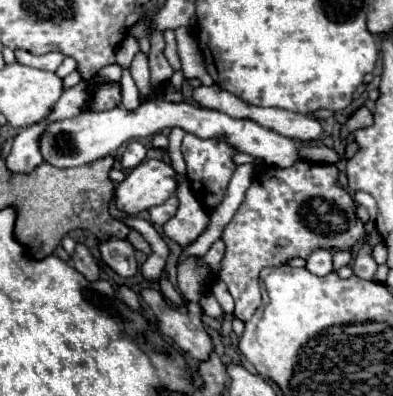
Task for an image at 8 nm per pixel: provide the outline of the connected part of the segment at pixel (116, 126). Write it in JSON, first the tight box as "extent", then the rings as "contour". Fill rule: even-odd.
{"extent":[40,100,302,168],"contour":[[[164,100],[142,102],[136,110],[126,110],[122,106],[116,106],[104,112],[86,110],[70,120],[60,120],[58,124],[50,124],[50,128],[42,134],[40,150],[42,150],[44,162],[52,166],[58,166],[58,168],[82,166],[98,158],[104,158],[108,154],[116,154],[120,144],[128,142],[130,138],[146,138],[164,128],[176,128],[176,126],[200,138],[224,138],[238,152],[252,154],[254,158],[260,158],[266,164],[276,166],[276,168],[288,168],[288,166],[294,166],[294,162],[302,160],[294,140],[280,136],[272,130],[266,130],[252,120],[236,120],[218,110],[200,108],[188,102],[172,104]]]}

